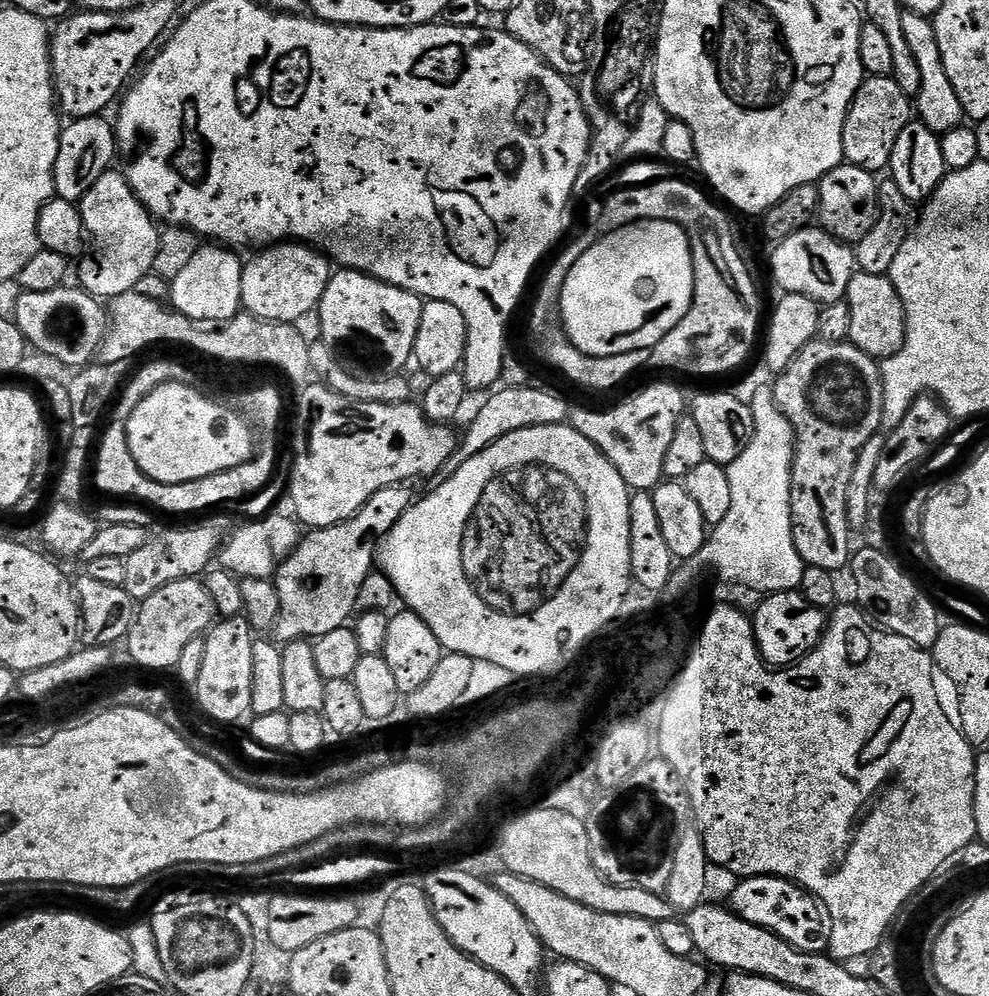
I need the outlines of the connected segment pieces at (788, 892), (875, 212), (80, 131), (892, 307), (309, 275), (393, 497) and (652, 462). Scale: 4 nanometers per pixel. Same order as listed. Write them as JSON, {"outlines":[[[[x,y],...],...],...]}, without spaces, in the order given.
{"outlines":[[[[749,876],[741,879],[737,884],[740,885],[732,892],[730,908],[746,922],[774,933],[790,946],[797,948],[798,951],[823,953],[827,949],[830,928],[826,923],[826,913],[811,892],[795,884],[793,880],[786,880],[782,876]]],[[[847,162],[827,172],[818,181],[820,190],[820,211],[818,224],[828,235],[843,240],[849,246],[860,243],[880,216],[880,184],[873,173],[862,170]]],[[[103,115],[81,116],[63,125],[60,133],[60,145],[58,146],[58,162],[54,166],[54,182],[56,183],[56,196],[62,200],[79,202],[84,195],[102,178],[102,174],[113,167],[112,159],[115,161],[118,156],[116,147],[116,130],[111,119],[104,120]]],[[[857,270],[850,278],[846,302],[850,306],[850,334],[848,340],[858,350],[882,362],[902,350],[906,338],[906,310],[898,290],[894,290],[888,276],[866,274]]],[[[285,242],[265,247],[253,256],[256,257],[244,264],[242,274],[242,308],[247,315],[279,324],[296,324],[303,316],[317,311],[333,274],[333,269],[328,268],[330,260],[327,255],[300,242]]],[[[397,486],[378,490],[378,494],[374,494],[374,498],[370,498],[370,502],[366,502],[366,506],[359,508],[349,520],[309,531],[301,539],[274,577],[281,611],[274,625],[277,641],[315,642],[322,634],[330,634],[330,630],[338,630],[349,623],[352,612],[357,611],[356,599],[362,590],[362,582],[366,582],[374,570],[384,537],[394,530],[398,518],[402,518],[414,503],[410,489]]],[[[652,384],[641,392],[633,394],[629,400],[608,408],[605,412],[591,412],[588,408],[580,408],[571,413],[570,423],[578,430],[578,434],[586,437],[588,442],[595,446],[605,458],[622,474],[622,478],[628,483],[633,493],[652,492],[659,487],[665,479],[664,467],[666,466],[666,454],[670,451],[670,444],[674,440],[675,431],[679,422],[686,416],[686,400],[684,404],[684,392],[676,384]]]]}

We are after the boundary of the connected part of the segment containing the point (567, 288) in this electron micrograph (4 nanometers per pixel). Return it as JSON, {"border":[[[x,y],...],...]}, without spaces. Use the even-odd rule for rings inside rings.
{"border":[[[645,220],[636,222],[629,227],[617,229],[606,237],[600,238],[594,246],[590,246],[585,253],[575,262],[573,269],[562,286],[561,296],[558,303],[559,319],[562,321],[562,331],[566,337],[567,343],[573,348],[583,352],[585,356],[621,356],[627,352],[648,352],[649,350],[663,345],[668,340],[670,330],[686,318],[686,314],[692,305],[692,295],[694,294],[694,260],[692,258],[693,241],[688,241],[689,233],[677,224],[670,221],[652,221]]]}

